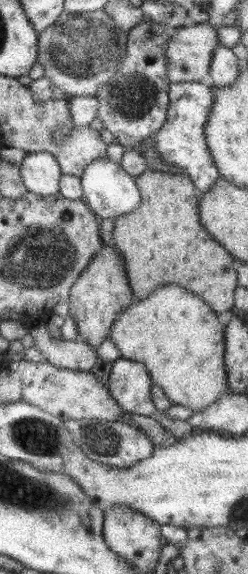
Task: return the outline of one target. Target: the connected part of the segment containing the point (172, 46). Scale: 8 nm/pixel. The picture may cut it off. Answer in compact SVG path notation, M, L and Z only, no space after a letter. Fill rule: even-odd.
M205 22L195 23L191 27L179 27L170 31L170 36L165 42L167 80L170 83L207 81L212 52L217 44L217 31Z

